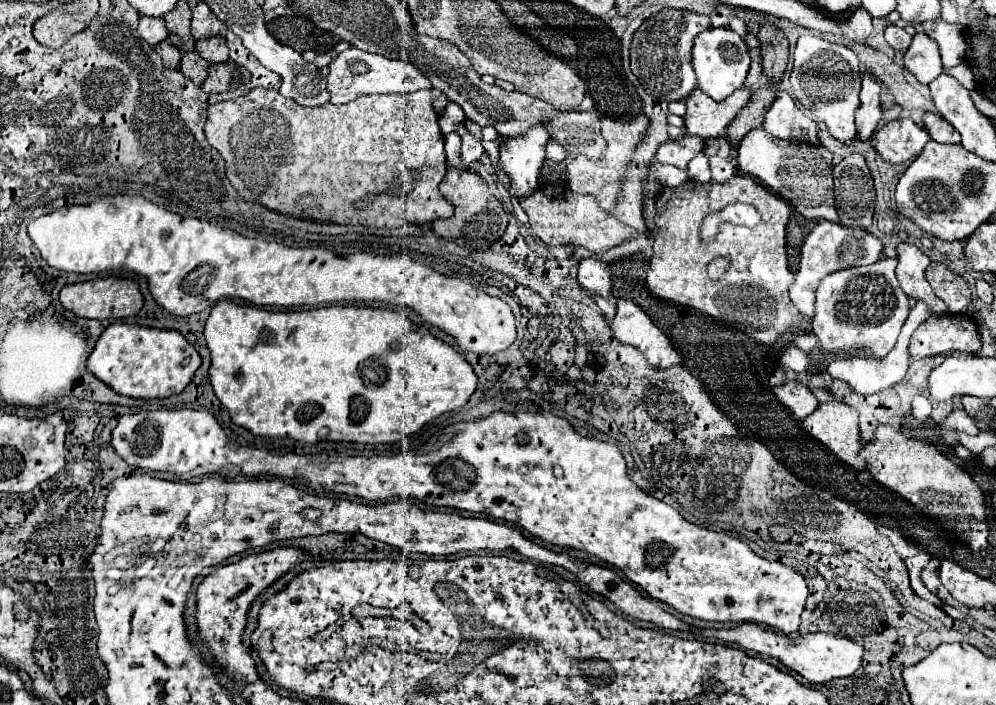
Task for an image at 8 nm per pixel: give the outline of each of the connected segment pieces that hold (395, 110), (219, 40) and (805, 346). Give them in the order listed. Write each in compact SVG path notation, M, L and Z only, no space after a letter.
M253 88L235 100L211 104L207 108L205 136L225 160L225 174L233 188L245 200L257 202L281 214L303 220L309 218L313 222L332 221L353 226L359 223L360 218L361 225L376 228L425 225L437 218L453 216L453 206L439 194L439 182L443 180L447 166L443 134L439 130L439 116L433 110L431 90L409 94L367 94L349 104L337 106L327 102L319 108L309 108L281 96L277 90Z
M211 36L211 38L201 38L197 42L197 52L207 60L207 62L227 62L229 60L229 48L225 42L225 36Z
M809 332L809 334L799 334L799 336L795 336L795 346L797 348L801 348L803 352L809 352L809 350L813 350L815 346L817 346L817 338L815 338L815 334L813 332Z

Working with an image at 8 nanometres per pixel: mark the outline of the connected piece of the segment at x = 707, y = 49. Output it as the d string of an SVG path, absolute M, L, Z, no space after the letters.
M709 28L697 36L697 42L693 46L693 68L697 72L701 90L705 90L705 94L709 94L713 100L727 98L733 90L743 88L749 64L749 50L737 32L725 28Z

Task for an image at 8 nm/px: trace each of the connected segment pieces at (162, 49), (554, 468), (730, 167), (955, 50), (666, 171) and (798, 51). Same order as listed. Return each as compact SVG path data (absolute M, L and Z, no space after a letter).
M167 38L167 40L163 40L161 44L157 44L157 48L155 48L155 52L161 56L161 60L163 60L163 64L167 66L167 68L179 68L179 60L181 60L181 52L171 44L171 40Z
M187 408L125 414L113 430L111 444L127 464L157 472L173 472L181 480L191 480L203 474L221 474L227 478L271 474L279 478L305 478L317 492L359 496L373 502L415 498L429 506L449 506L487 514L529 530L545 542L585 550L599 560L621 568L627 578L641 586L651 598L661 600L691 618L709 622L755 622L789 634L799 630L799 618L805 610L807 584L799 572L757 556L737 538L687 522L673 506L649 496L633 484L627 474L625 458L615 444L579 436L565 418L551 412L493 412L475 422L457 422L443 428L433 440L429 440L425 450L407 450L391 456L328 453L271 456L265 450L251 450L229 442L211 412Z
M713 156L713 158L709 158L709 164L711 164L711 174L713 174L715 182L729 180L735 174L735 168L737 168L737 164L735 164L733 158Z
M935 18L935 20L927 20L923 24L923 30L939 44L945 68L951 68L951 66L957 66L963 62L967 44L965 44L963 32L959 30L957 24L949 24L941 18Z
M653 164L651 166L651 172L655 174L655 178L663 184L663 186L679 186L681 182L687 180L687 172L683 170L677 170L673 166L667 166L667 164Z
M815 34L801 36L795 46L795 66L791 72L791 86L795 98L805 108L809 108L817 120L821 120L827 126L833 138L837 138L841 144L847 146L851 146L857 140L855 110L861 106L859 100L861 70L853 50L835 42L827 42Z

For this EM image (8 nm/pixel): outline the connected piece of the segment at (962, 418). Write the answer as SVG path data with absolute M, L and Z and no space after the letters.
M953 410L953 412L945 418L945 426L947 426L947 430L953 430L953 432L979 434L977 424L967 416L965 410Z

